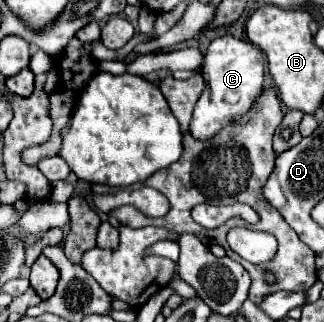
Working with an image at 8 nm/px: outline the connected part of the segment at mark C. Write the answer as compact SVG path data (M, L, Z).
M222 35L214 39L206 51L202 77L206 85L194 107L190 135L198 141L208 141L226 125L236 123L244 113L248 113L260 97L264 89L264 53L244 39Z

